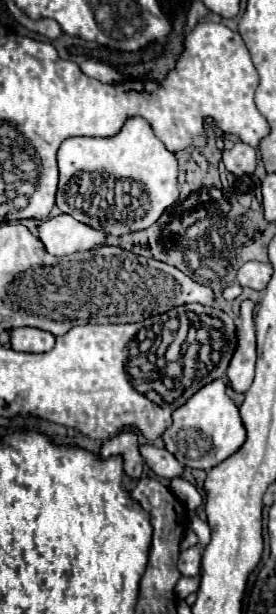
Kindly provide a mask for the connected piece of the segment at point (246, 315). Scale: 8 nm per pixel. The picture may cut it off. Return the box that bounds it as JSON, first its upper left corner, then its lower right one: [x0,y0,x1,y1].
[227,301,255,393]

